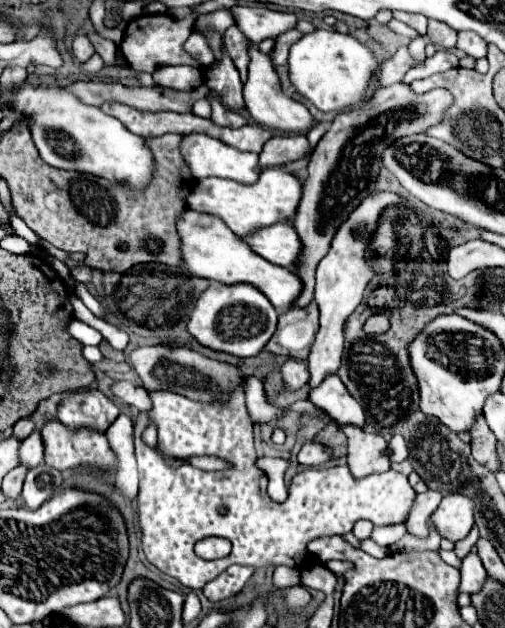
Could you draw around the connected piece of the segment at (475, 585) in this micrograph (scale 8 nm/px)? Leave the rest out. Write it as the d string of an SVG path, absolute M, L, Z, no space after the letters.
M469 553L465 559L463 559L463 565L461 565L461 585L459 585L459 593L467 593L467 595L473 595L473 593L479 593L483 589L483 583L487 579L487 573L481 565L481 559L477 557L477 553Z

